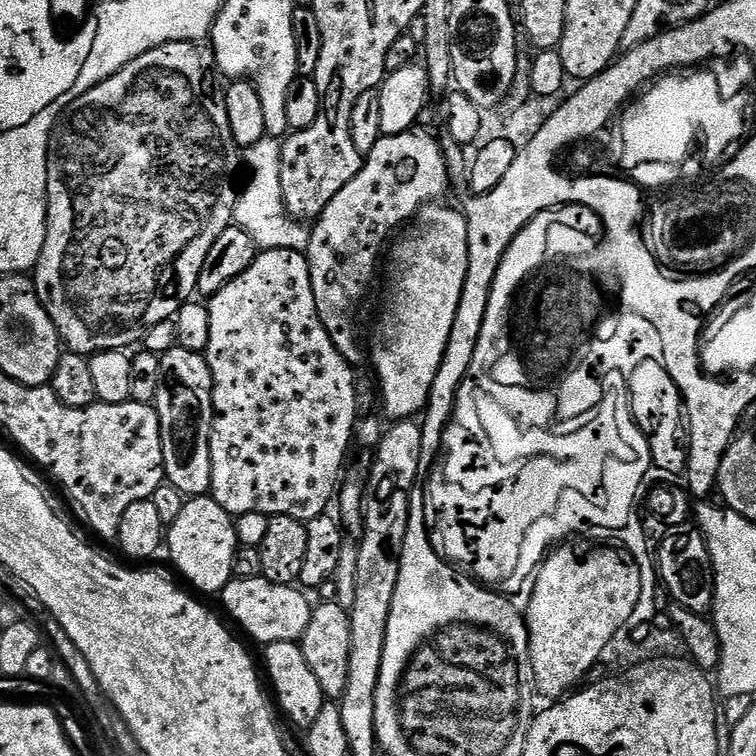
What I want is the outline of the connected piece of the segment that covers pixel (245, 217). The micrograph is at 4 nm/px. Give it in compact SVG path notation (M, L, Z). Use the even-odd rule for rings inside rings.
M276 138L260 140L253 148L247 149L248 168L252 177L248 185L239 189L236 205L232 211L235 227L246 230L257 249L294 250L307 253L309 229L294 219L286 210L282 198L282 174L280 173L281 141Z

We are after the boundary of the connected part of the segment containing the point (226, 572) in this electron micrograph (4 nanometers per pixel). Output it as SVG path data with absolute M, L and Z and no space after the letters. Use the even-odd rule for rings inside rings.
M211 495L185 499L182 514L178 514L178 518L174 518L174 522L167 525L166 552L167 548L169 554L172 555L173 562L176 563L177 570L197 588L195 589L197 593L223 593L224 588L234 579L233 568L238 549L234 518L226 510L222 510L222 506L218 506L218 502L213 500Z

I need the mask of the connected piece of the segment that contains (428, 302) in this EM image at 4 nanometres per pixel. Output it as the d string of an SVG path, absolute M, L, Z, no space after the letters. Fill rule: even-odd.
M433 202L425 204L419 212L416 213L414 219L407 225L404 237L400 241L397 239L391 245L392 248L392 280L396 283L396 296L400 299L400 304L396 304L392 308L392 320L388 320L384 324L384 329L376 336L376 345L373 346L372 352L370 348L370 364L372 360L372 368L376 371L376 380L380 383L380 392L384 395L384 412L388 416L392 416L393 421L406 420L416 418L427 409L430 401L430 390L437 387L440 375L438 374L438 366L442 366L442 354L446 354L446 346L450 342L450 330L454 330L454 314L458 314L458 302L462 302L462 285L466 282L466 270L468 269L468 218L467 215L455 207L447 208L444 202Z

